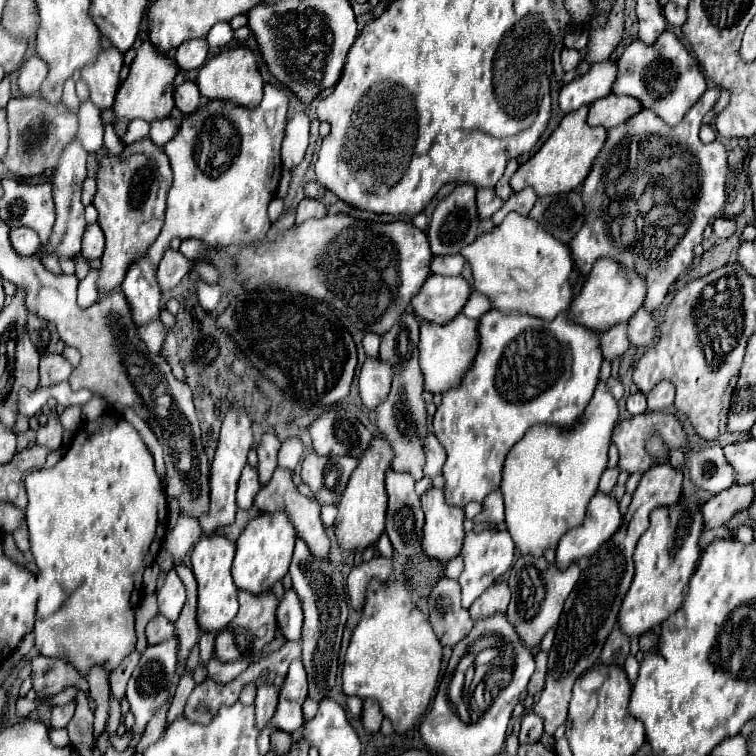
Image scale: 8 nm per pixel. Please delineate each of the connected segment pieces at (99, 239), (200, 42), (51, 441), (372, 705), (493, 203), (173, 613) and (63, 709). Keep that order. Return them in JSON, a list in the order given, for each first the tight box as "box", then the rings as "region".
[{"box":[82,222,104,260],"region":[[[98,222],[88,224],[82,236],[82,254],[90,260],[100,260],[104,252],[104,232],[98,226]]]},{"box":[176,39,208,70],"region":[[[192,39],[182,42],[176,50],[176,62],[184,70],[200,68],[208,54],[208,42],[205,39]]]},{"box":[36,416,64,450],"region":[[[50,416],[48,422],[38,428],[38,438],[36,438],[36,442],[38,442],[40,446],[48,448],[48,450],[58,450],[60,444],[62,444],[62,434],[64,434],[64,430],[62,430],[60,422],[56,420],[56,416]]]},{"box":[362,698,384,732],"region":[[[374,698],[366,700],[366,702],[364,702],[364,712],[362,712],[362,726],[364,726],[368,732],[378,732],[382,720],[384,720],[384,714],[382,714],[378,702],[376,702]]]},{"box":[476,188,502,220],"region":[[[478,188],[476,202],[478,202],[478,216],[480,216],[480,220],[490,218],[502,206],[502,200],[490,188]]]},{"box":[158,570,186,622],"region":[[[174,570],[168,572],[164,586],[158,590],[158,610],[170,620],[176,622],[180,616],[180,610],[186,602],[186,592],[184,592],[184,584],[178,578],[178,574]]]},{"box":[50,704,74,728],"region":[[[74,704],[52,706],[52,710],[50,710],[50,724],[52,724],[52,728],[66,728],[66,724],[72,718],[72,714],[74,714]]]}]

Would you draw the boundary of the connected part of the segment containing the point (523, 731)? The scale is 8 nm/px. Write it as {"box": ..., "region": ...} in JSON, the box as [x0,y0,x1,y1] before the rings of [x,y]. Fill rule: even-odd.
{"box":[520,712,544,744],"region":[[[526,712],[524,720],[522,720],[522,728],[520,728],[520,744],[528,744],[528,742],[538,742],[542,736],[544,728],[542,728],[542,718],[538,718],[534,712]]]}

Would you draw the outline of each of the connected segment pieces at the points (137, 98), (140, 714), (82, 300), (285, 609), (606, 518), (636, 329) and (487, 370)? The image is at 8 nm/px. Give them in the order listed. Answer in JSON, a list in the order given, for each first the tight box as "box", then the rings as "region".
[{"box":[114,40,178,138],"region":[[[138,40],[136,42],[136,58],[132,60],[130,64],[130,74],[128,78],[124,80],[124,84],[120,86],[118,94],[116,94],[116,100],[114,100],[114,116],[116,116],[116,124],[114,124],[114,130],[118,134],[118,138],[122,138],[128,130],[128,124],[134,120],[134,118],[144,118],[148,122],[152,120],[162,120],[162,118],[168,118],[172,108],[174,108],[174,76],[176,76],[178,68],[172,60],[168,60],[164,54],[158,52],[158,48],[146,40]]]},{"box":[126,638,178,736],"region":[[[176,638],[148,646],[142,652],[140,662],[134,668],[134,674],[132,674],[132,678],[128,682],[128,690],[126,690],[126,700],[130,702],[130,710],[134,714],[134,726],[130,730],[132,736],[144,734],[144,728],[150,722],[150,718],[156,714],[156,710],[168,702],[168,686],[174,678],[176,664],[178,664],[178,642],[176,642]]]},{"box":[78,270,98,308],"region":[[[90,270],[90,274],[84,280],[80,280],[80,286],[78,286],[78,304],[82,308],[88,308],[88,306],[92,306],[98,300],[96,278],[98,278],[98,272]]]},{"box":[276,590,304,640],"region":[[[288,590],[284,600],[278,606],[276,612],[278,618],[278,626],[282,630],[282,634],[286,636],[286,640],[300,640],[302,638],[302,622],[304,622],[304,614],[302,614],[302,606],[298,600],[298,594],[294,590]]]},{"box":[556,492,622,570],"region":[[[596,492],[590,500],[584,524],[568,530],[556,548],[556,566],[566,570],[578,558],[592,556],[606,540],[610,540],[622,524],[618,502],[612,494]]]},{"box":[628,308,656,348],"region":[[[640,308],[628,320],[628,340],[636,348],[646,348],[652,344],[654,336],[656,336],[656,322],[644,308]]]},{"box":[434,310,602,506],"region":[[[490,310],[480,320],[480,352],[472,370],[466,374],[460,388],[452,388],[442,394],[442,404],[434,414],[434,434],[444,444],[448,460],[442,468],[446,478],[446,502],[454,506],[466,506],[468,502],[484,502],[486,494],[500,486],[502,464],[508,450],[526,434],[534,424],[570,426],[580,418],[588,406],[602,364],[602,352],[598,350],[598,336],[578,324],[572,324],[566,314],[558,314],[552,322],[520,312]]]}]

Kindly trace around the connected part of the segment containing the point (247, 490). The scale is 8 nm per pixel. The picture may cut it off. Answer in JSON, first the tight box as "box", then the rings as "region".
{"box":[236,466,260,508],"region":[[[244,466],[240,482],[238,482],[238,492],[236,492],[236,500],[240,508],[252,508],[254,504],[254,496],[260,490],[260,482],[258,482],[258,470],[252,466]]]}

